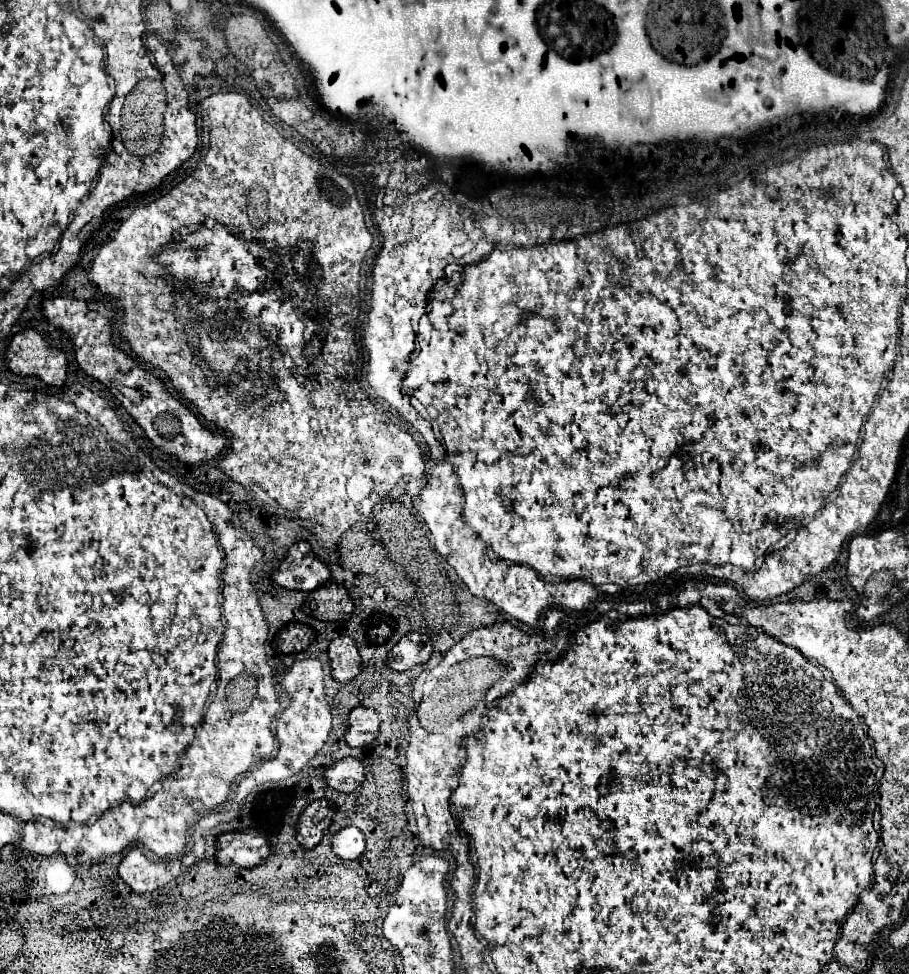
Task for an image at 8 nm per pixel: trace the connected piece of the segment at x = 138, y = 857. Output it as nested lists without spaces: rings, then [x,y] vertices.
[[[133,847],[119,863],[119,875],[129,887],[153,891],[161,889],[163,881],[169,883],[177,877],[177,863],[155,863],[139,847]]]

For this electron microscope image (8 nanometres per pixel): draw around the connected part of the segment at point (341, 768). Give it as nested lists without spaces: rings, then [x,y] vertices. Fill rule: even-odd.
[[[345,757],[337,763],[333,763],[325,771],[325,781],[329,787],[343,791],[343,793],[355,793],[363,787],[365,781],[365,765],[363,761],[355,757]]]

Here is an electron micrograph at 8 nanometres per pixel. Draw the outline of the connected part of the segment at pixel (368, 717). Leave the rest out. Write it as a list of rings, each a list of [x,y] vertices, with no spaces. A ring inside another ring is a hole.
[[[355,707],[349,713],[349,729],[345,733],[345,741],[351,747],[371,745],[379,737],[379,727],[381,727],[381,719],[375,709]]]

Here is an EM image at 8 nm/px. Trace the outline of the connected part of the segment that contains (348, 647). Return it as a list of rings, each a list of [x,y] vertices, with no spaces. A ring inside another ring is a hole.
[[[349,635],[337,637],[335,641],[329,643],[329,657],[335,681],[349,683],[361,673],[361,655],[353,639],[349,639]]]

